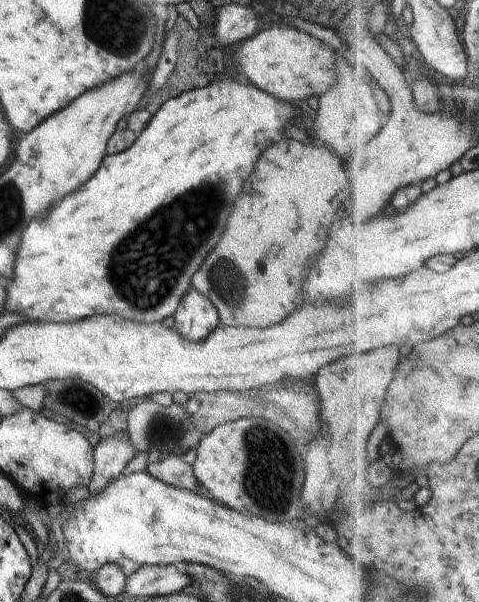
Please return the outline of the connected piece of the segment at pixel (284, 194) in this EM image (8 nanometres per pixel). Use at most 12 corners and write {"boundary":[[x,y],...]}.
{"boundary":[[266,147],[191,279],[222,327],[266,329],[350,197],[343,159]]}

